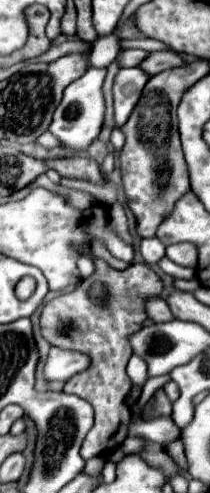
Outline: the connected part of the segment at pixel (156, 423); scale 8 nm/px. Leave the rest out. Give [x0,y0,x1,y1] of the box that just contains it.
[130,415,180,447]

